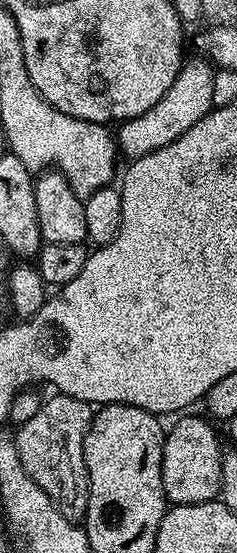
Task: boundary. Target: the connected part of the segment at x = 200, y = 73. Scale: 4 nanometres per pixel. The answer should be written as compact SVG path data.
M189 58L182 63L175 82L171 83L171 88L155 106L142 116L124 121L117 128L119 130L116 129L117 147L124 155L126 152L129 158L136 158L151 154L155 150L167 146L167 142L175 142L175 138L179 138L179 134L187 134L187 130L191 130L191 126L195 126L195 122L199 122L199 118L203 118L208 112L213 111L215 107L213 95L217 92L217 80L213 77L215 68L208 59L197 59L201 60L190 60Z

